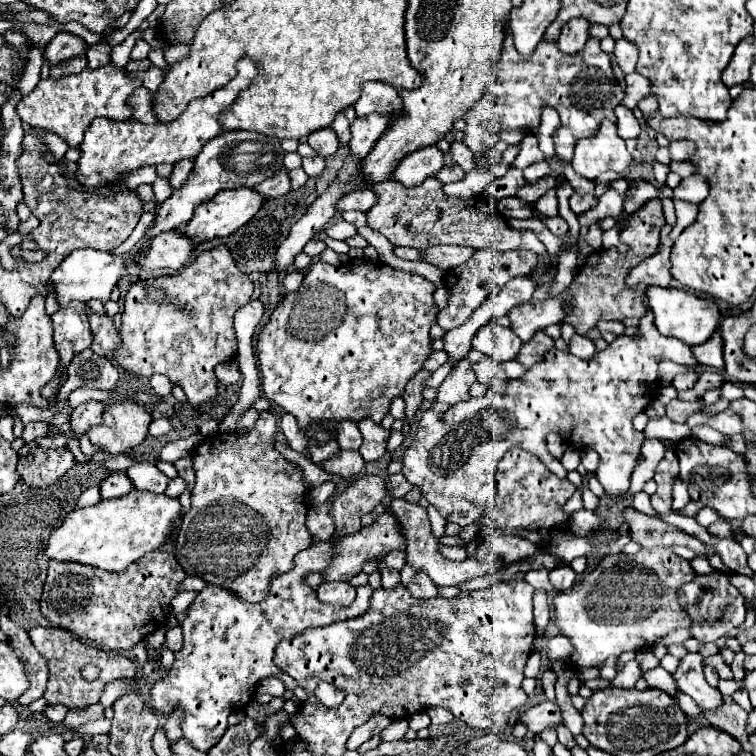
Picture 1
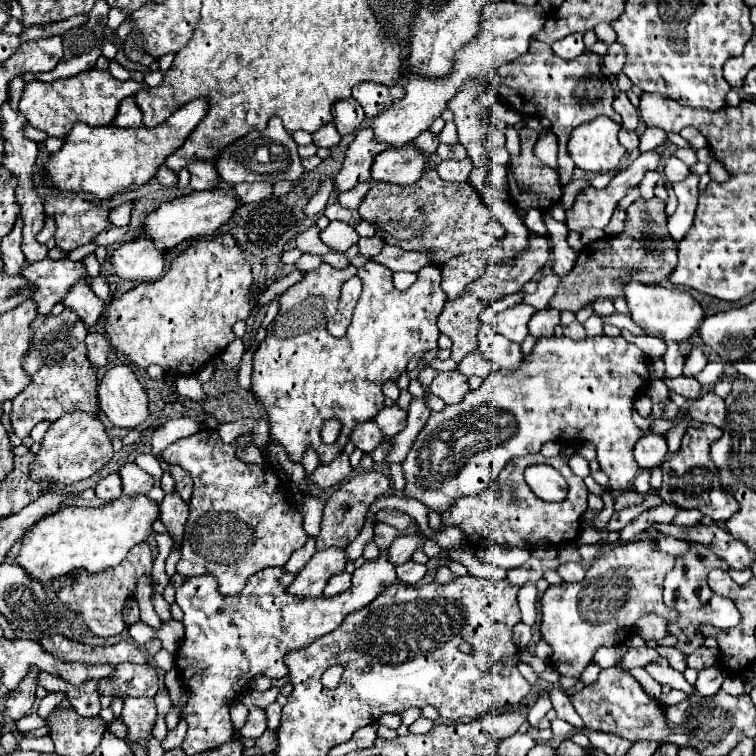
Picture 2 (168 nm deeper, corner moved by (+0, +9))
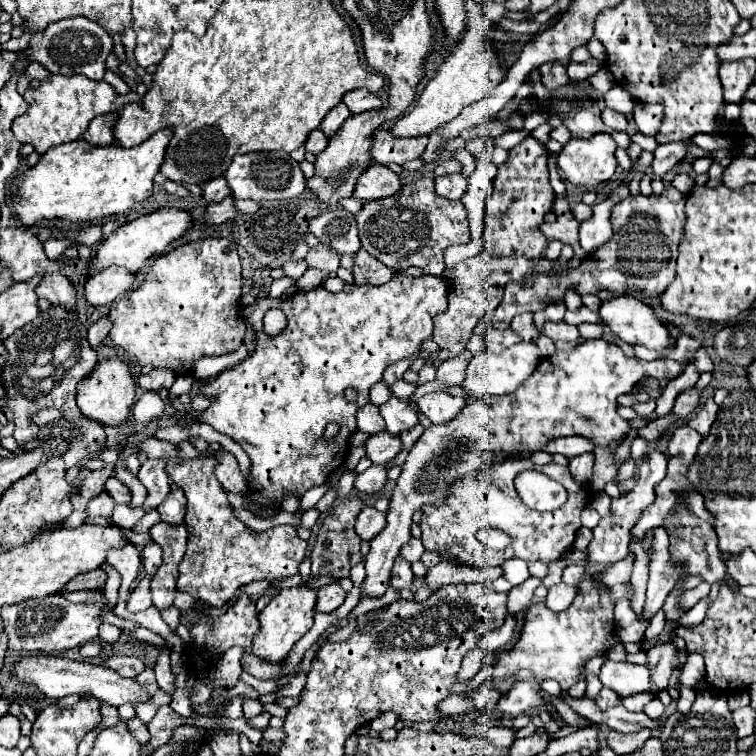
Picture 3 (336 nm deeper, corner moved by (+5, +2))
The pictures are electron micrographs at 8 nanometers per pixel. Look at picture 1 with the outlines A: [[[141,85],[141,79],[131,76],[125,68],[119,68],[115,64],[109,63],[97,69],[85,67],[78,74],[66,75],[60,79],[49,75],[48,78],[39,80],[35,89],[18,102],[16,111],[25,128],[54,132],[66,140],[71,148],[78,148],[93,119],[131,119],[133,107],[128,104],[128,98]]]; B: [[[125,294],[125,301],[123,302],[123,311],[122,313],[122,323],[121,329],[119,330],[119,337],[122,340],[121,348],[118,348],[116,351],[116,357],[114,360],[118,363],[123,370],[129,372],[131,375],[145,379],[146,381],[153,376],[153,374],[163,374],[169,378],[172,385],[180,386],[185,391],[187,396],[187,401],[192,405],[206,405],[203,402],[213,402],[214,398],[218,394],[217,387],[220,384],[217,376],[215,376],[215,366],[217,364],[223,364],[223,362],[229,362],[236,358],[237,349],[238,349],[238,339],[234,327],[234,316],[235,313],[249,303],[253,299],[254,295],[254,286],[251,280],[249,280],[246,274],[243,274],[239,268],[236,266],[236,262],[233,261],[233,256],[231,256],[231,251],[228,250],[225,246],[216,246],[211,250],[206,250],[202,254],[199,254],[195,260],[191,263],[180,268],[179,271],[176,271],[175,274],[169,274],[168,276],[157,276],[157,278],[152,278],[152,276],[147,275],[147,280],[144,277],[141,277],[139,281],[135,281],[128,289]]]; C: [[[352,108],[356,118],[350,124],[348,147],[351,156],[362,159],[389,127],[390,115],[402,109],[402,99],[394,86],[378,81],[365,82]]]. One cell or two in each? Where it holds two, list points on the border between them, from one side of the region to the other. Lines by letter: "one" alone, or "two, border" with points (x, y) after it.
A: one
B: one
C: two, border (389, 115), (373, 112), (356, 117)

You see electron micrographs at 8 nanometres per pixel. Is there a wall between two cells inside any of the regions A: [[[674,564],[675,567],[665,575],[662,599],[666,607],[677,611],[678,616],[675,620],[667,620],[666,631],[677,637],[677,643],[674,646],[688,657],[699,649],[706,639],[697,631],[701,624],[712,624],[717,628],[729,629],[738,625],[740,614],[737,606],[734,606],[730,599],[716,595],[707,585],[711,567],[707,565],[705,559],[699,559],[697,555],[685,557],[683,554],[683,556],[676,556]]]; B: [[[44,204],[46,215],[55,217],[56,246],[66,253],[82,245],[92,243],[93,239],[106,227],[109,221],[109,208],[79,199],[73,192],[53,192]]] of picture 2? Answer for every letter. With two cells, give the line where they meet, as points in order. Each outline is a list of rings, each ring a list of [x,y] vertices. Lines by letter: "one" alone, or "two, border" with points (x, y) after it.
A: one
B: one

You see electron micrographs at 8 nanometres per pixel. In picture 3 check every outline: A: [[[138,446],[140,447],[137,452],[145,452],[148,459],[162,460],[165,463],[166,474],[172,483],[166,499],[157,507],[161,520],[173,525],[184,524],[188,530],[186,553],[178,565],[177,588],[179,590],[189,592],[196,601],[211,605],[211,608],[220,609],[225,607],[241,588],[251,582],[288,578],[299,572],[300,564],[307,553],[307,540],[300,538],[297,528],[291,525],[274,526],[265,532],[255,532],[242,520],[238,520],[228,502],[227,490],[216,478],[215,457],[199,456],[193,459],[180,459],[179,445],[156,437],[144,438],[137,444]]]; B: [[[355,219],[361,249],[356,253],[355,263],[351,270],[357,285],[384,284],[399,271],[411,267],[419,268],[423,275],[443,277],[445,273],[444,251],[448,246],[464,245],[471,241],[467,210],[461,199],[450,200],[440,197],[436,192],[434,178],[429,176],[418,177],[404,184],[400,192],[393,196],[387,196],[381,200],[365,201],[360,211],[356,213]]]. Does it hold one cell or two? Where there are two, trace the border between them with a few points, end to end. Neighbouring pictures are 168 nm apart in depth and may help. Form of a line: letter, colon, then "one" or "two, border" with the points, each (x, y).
A: two, border (172, 484), (176, 484), (185, 497), (186, 504), (183, 523)
B: two, border (361, 249), (365, 249), (377, 260), (397, 272)

